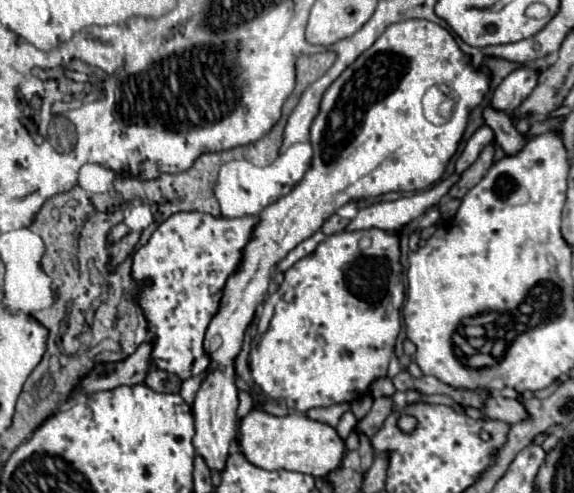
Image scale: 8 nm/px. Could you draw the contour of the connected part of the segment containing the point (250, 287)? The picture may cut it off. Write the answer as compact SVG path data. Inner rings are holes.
M409 19L393 23L381 33L381 37L357 57L325 91L321 99L321 109L317 117L313 119L311 125L311 145L317 149L313 163L301 183L295 185L291 193L275 201L273 205L265 207L259 213L259 225L253 231L253 237L249 245L245 247L241 267L237 269L235 275L229 277L223 299L221 299L221 309L217 315L211 319L211 325L205 335L205 351L211 355L211 373L205 377L201 383L195 403L193 403L193 417L195 417L195 437L193 437L193 447L195 451L205 459L211 471L221 473L225 469L225 461L229 457L229 447L231 441L237 437L237 385L235 385L235 371L233 371L233 359L241 351L243 343L243 333L257 309L257 305L265 299L267 287L271 283L271 275L275 271L275 265L279 259L283 259L295 245L311 237L317 229L321 229L323 221L333 215L341 205L357 199L367 199L367 197L377 197L383 193L391 191L421 191L431 185L435 185L449 159L455 155L461 135L467 125L467 117L471 109L475 109L481 101L483 95L489 91L489 77L473 69L471 63L465 59L463 51L455 43L453 35L439 27L437 23L425 21L425 19ZM433 85L447 85L457 93L457 103L455 111L443 125L433 125L425 119L423 109L421 109L421 97L425 91ZM217 365L225 365L223 371L217 369Z

